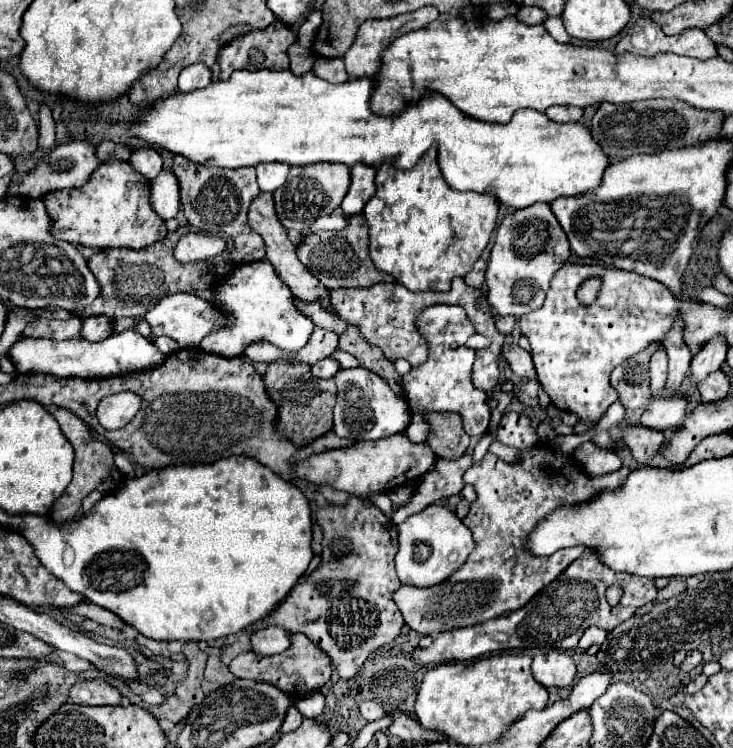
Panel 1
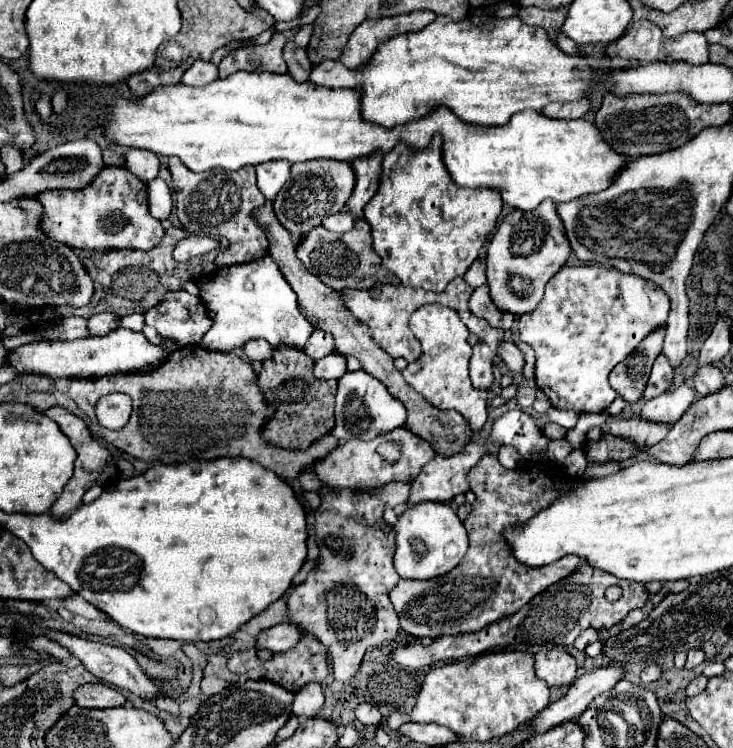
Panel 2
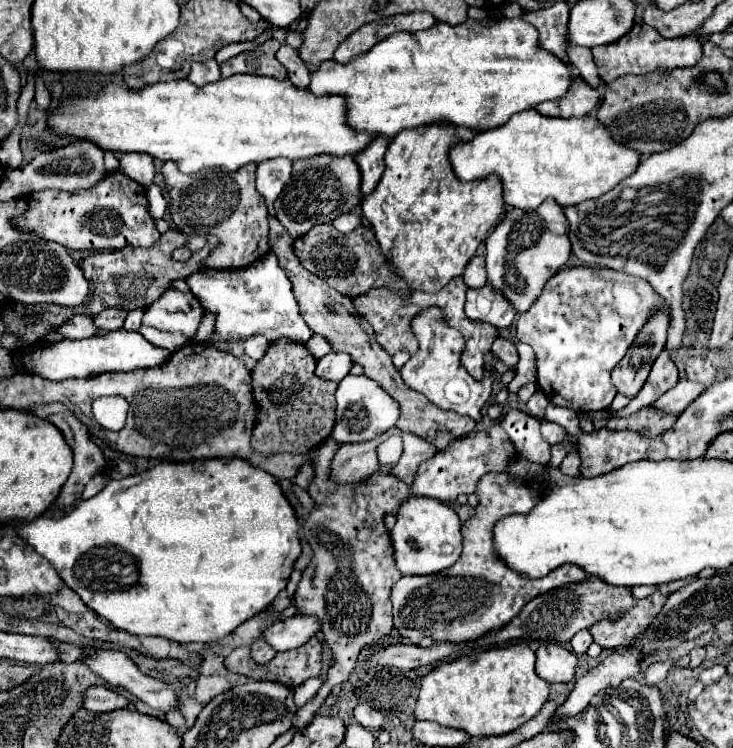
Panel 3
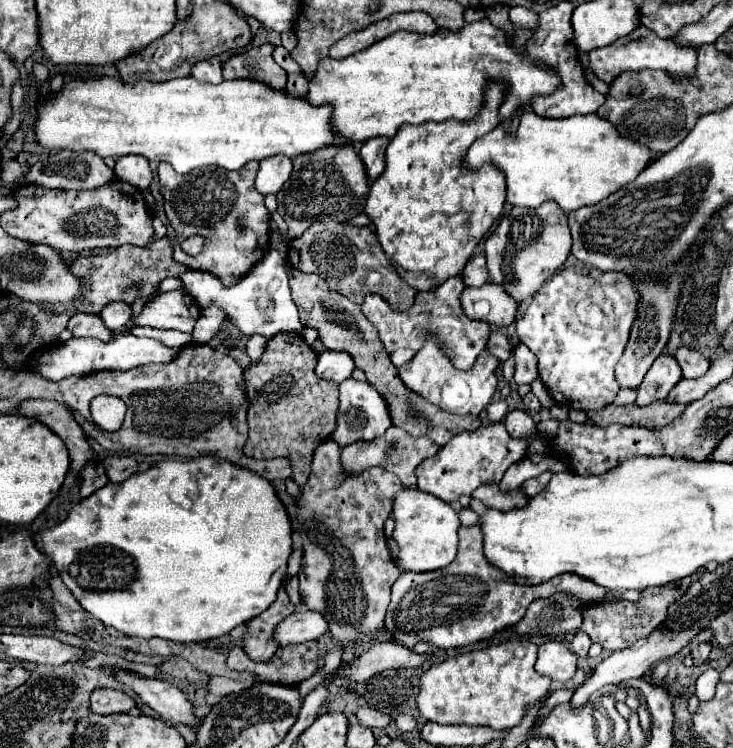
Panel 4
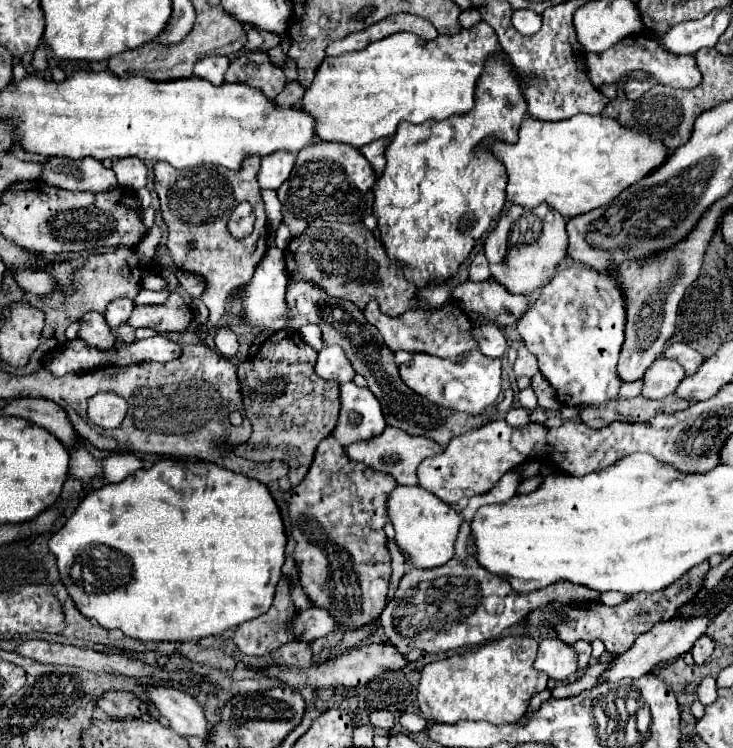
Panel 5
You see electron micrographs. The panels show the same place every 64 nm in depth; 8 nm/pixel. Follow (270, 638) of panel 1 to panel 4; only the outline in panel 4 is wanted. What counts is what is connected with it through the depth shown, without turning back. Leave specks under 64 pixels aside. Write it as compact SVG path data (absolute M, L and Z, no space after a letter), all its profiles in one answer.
M294 612L286 620L282 620L274 630L274 642L278 646L288 644L304 644L310 640L318 640L328 630L324 616L318 612Z

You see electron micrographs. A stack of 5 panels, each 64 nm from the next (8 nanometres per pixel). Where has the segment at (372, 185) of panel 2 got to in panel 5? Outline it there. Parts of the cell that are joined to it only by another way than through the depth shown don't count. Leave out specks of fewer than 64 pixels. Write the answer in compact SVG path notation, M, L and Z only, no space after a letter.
M384 138L384 140L374 140L374 142L360 148L360 154L372 164L372 170L376 176L380 176L384 172L384 166L386 166L384 150L388 144L390 144L390 138Z

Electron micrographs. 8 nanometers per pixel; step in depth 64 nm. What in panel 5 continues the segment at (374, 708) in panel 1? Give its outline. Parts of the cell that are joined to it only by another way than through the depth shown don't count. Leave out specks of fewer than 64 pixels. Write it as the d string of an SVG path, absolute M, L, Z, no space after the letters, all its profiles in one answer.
M376 710L370 714L370 724L374 728L382 728L382 730L390 730L394 726L394 716L386 710Z

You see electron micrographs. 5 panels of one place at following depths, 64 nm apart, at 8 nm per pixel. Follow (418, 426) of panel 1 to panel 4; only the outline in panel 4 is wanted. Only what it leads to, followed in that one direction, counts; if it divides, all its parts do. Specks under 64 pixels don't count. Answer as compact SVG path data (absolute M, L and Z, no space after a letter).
M432 338L432 344L424 344L410 362L402 364L400 374L402 374L402 382L410 390L418 392L420 396L424 396L432 404L440 406L442 410L452 412L452 414L478 416L488 406L488 402L492 400L492 396L496 392L496 386L498 386L496 366L498 366L498 360L494 356L480 356L480 360L476 360L476 368L458 370L458 368L454 368L450 358L444 354L438 340Z

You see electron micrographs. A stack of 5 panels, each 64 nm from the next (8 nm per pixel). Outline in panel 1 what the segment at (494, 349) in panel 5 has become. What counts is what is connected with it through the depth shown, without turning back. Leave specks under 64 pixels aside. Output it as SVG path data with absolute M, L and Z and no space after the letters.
M504 344L501 355L508 360L512 372L516 376L526 378L526 380L537 378L534 362L532 362L532 355L528 350L520 348L518 344Z

